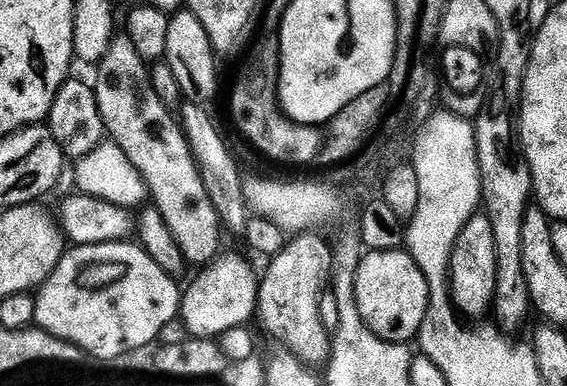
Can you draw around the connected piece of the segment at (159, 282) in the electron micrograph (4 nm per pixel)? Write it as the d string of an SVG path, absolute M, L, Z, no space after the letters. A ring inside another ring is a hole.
M121 239L118 241L103 241L97 245L77 245L69 248L65 252L64 258L54 267L54 271L46 278L35 294L36 298L36 319L35 324L43 329L45 333L52 333L56 337L61 337L63 341L69 341L72 345L77 345L82 351L93 353L96 357L120 357L123 353L132 353L135 349L144 349L151 341L155 342L159 338L162 327L166 323L177 320L181 312L182 285L179 285L174 278L168 274L169 270L148 253L143 245L135 240Z

